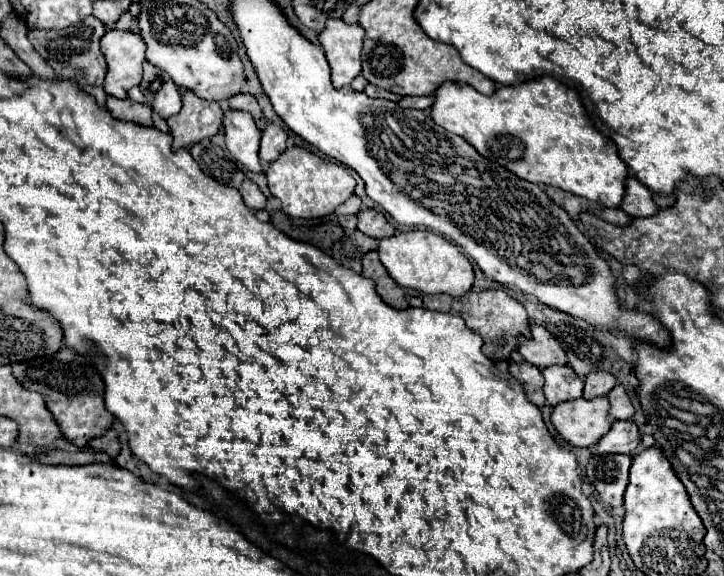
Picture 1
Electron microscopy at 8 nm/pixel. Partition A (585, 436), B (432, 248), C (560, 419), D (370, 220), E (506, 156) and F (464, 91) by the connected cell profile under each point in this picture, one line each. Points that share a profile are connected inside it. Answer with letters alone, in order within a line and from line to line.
A C
B
D
E F

